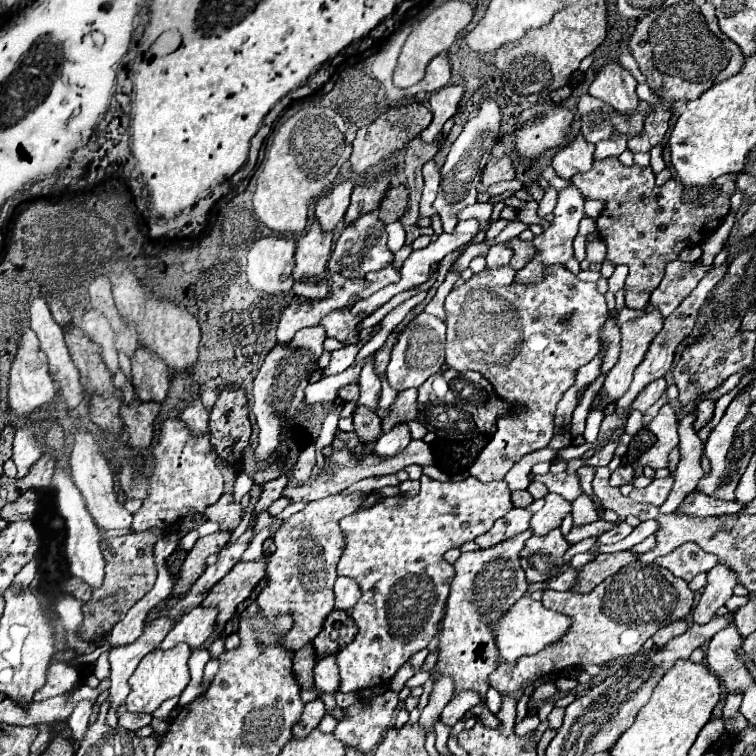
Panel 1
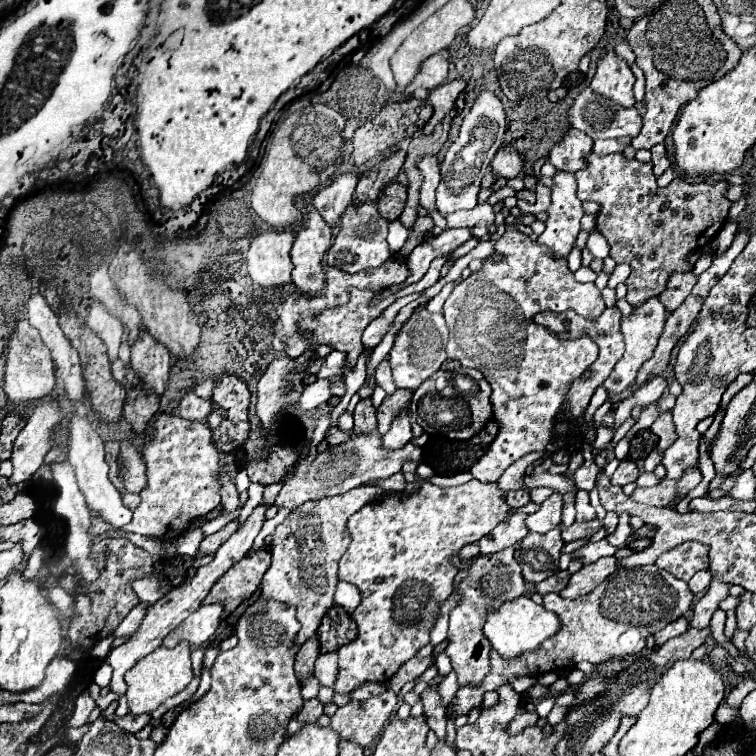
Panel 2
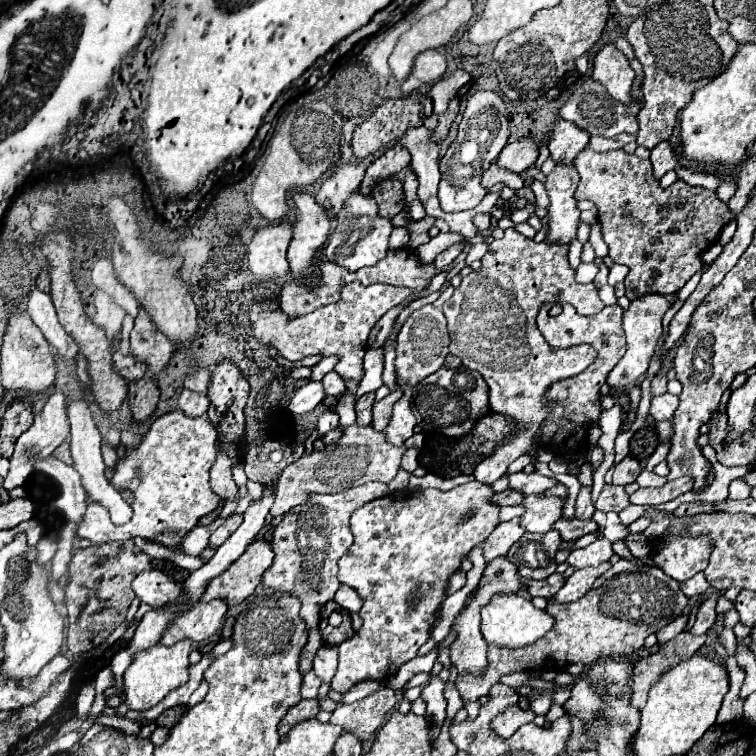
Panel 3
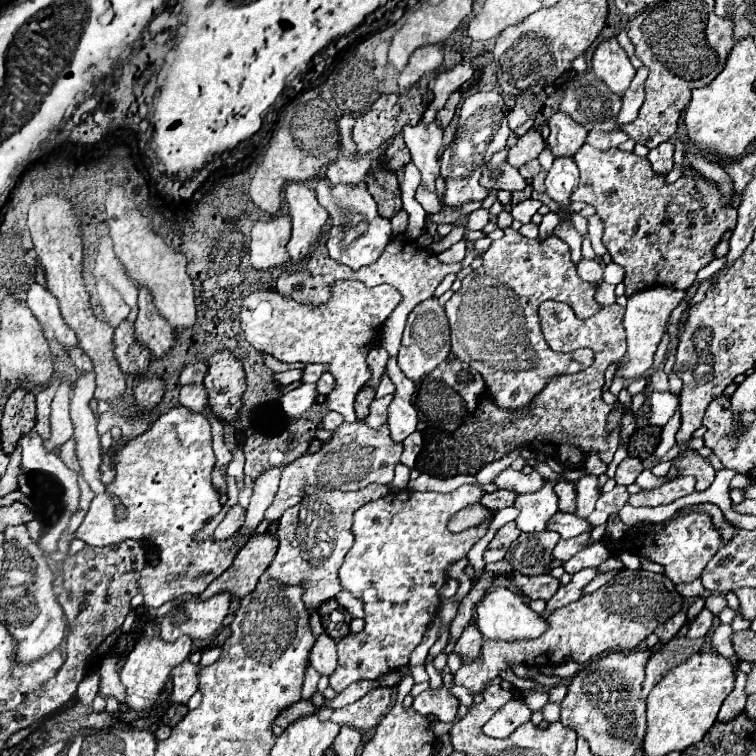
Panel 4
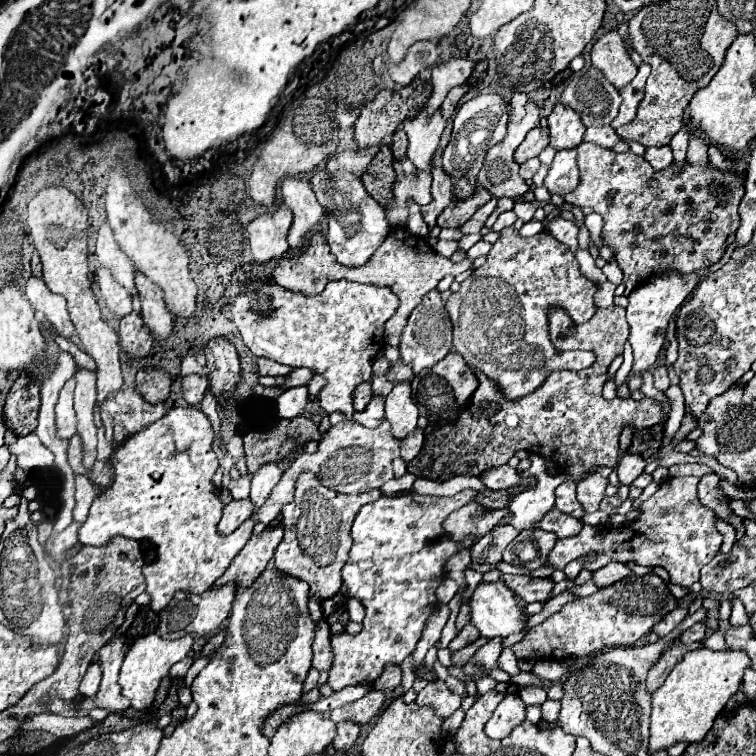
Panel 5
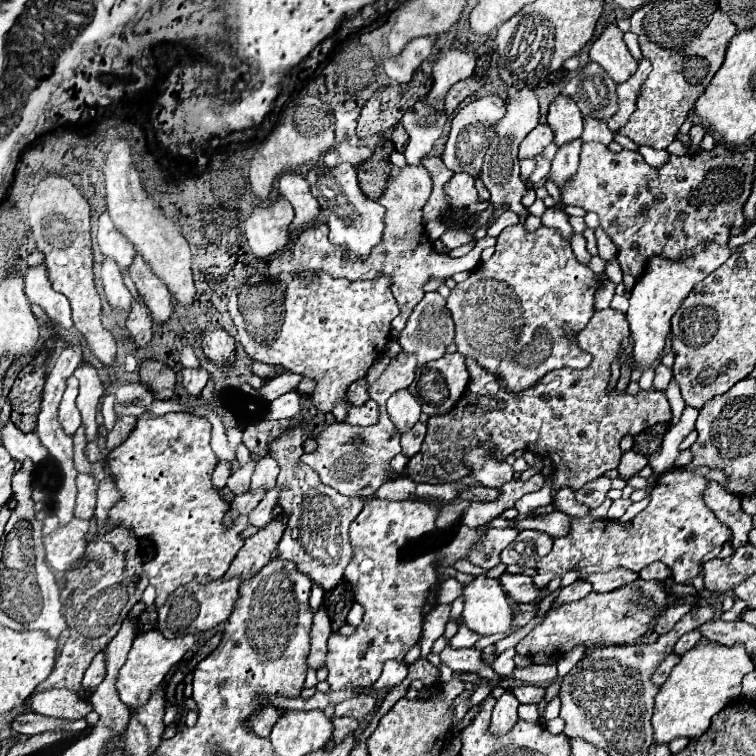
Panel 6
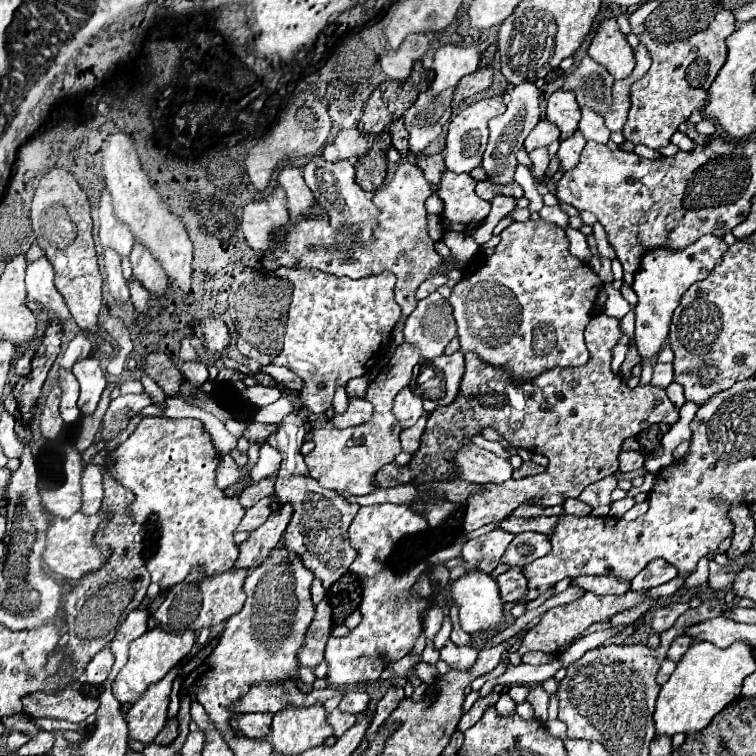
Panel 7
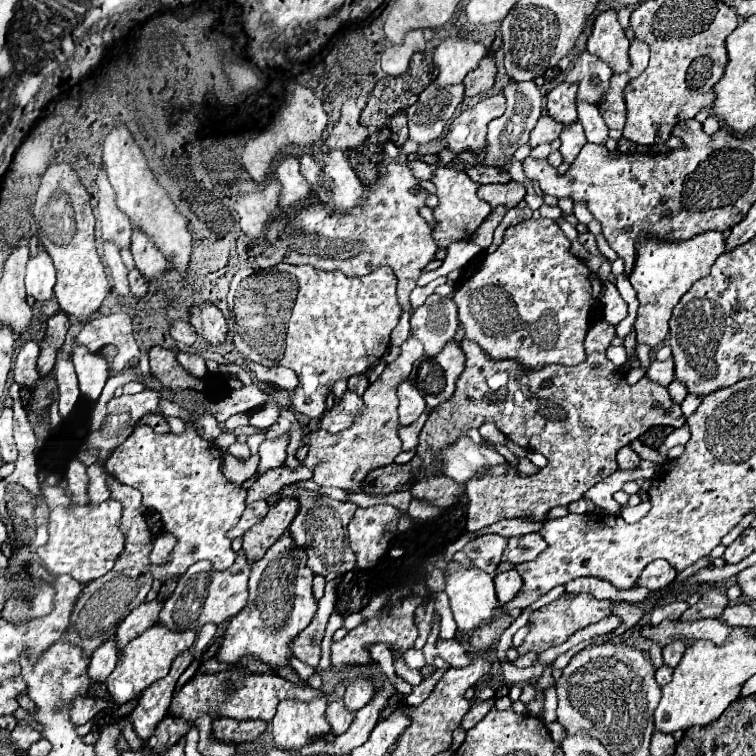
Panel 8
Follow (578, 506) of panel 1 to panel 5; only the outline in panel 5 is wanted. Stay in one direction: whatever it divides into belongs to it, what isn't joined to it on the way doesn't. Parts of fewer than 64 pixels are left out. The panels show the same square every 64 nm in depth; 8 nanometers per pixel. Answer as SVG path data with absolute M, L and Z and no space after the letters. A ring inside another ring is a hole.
M590 474L578 482L578 502L582 504L586 514L598 510L606 486L608 486L608 478L602 478L600 474Z

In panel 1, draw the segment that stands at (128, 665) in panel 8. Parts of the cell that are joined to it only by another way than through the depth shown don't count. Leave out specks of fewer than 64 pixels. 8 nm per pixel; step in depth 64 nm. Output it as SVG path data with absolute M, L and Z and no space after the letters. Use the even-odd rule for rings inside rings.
M180 642L172 650L154 650L142 658L134 674L130 676L130 694L126 698L126 708L128 712L154 712L164 700L180 696L186 684L190 682L188 674L188 658L190 658L190 646Z

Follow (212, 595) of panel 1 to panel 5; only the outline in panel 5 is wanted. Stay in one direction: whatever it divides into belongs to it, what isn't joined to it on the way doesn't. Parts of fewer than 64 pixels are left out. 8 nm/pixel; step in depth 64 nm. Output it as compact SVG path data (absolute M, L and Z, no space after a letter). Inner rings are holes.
M266 528L262 534L252 534L246 546L236 554L228 570L212 584L212 588L220 588L228 582L234 582L238 588L250 588L260 572L270 564L276 546L282 540L282 528Z

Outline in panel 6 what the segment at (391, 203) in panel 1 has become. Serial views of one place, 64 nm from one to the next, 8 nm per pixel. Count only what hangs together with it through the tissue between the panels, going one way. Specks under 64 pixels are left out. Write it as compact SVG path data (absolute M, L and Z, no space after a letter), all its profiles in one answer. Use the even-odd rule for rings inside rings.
M384 146L379 147L377 151L374 150L375 153L373 157L366 160L366 162L362 162L362 164L358 166L358 180L360 180L360 188L364 190L364 194L366 194L370 200L380 200L380 196L382 196L382 192L384 192L386 184L388 184L391 171L391 162L388 155L391 148L387 148L384 155L380 153L380 148L384 148Z

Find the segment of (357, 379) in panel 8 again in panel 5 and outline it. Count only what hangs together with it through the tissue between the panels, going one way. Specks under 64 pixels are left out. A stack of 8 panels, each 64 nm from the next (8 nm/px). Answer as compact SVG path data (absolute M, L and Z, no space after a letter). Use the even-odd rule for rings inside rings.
M362 382L358 388L356 388L356 392L354 392L354 410L356 412L362 412L366 406L368 406L368 402L370 402L370 398L372 398L374 394L372 394L372 384L370 382Z

